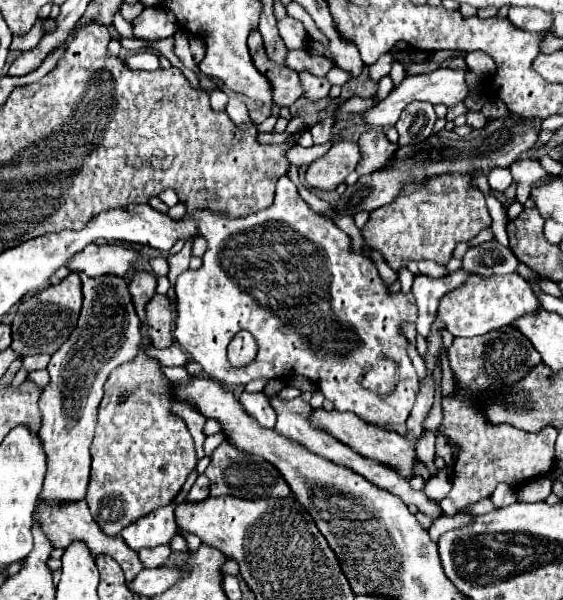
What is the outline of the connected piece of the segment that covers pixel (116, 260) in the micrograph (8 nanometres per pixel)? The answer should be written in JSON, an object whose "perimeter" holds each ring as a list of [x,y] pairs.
{"perimeter":[[[91,245],[75,255],[75,259],[71,259],[67,267],[77,273],[83,271],[89,277],[97,277],[103,273],[125,275],[139,257],[139,251],[123,245]]]}

